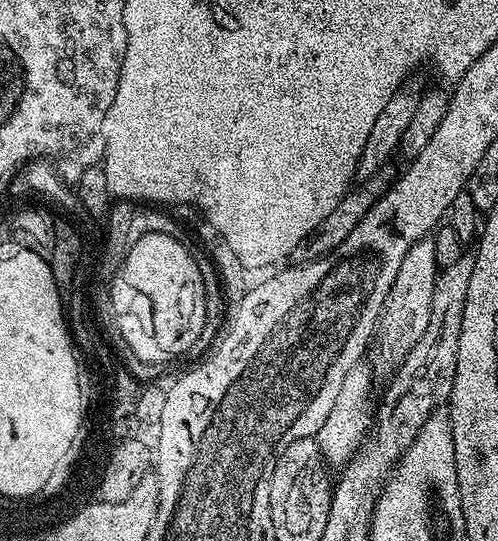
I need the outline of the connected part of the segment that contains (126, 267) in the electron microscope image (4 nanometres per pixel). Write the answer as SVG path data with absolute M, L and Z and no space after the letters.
M147 233L135 245L131 245L123 264L123 270L129 274L129 283L141 287L141 291L153 299L153 307L157 307L157 339L161 339L161 347L169 347L169 351L174 351L178 357L184 355L188 347L195 345L199 333L203 333L205 320L205 273L199 259L197 263L196 257L187 248L185 243L163 233Z

